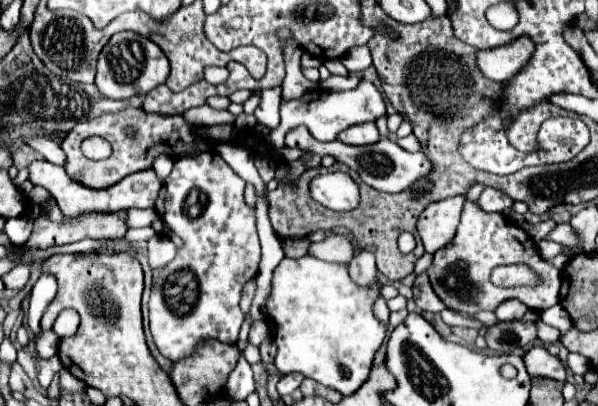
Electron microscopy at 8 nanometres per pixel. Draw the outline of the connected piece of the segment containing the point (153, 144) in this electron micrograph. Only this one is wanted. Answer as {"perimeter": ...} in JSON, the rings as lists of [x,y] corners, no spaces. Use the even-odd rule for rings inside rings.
{"perimeter":[[[127,108],[119,114],[101,114],[93,120],[85,120],[79,122],[69,134],[67,138],[61,142],[61,150],[67,156],[65,162],[65,172],[81,182],[83,186],[89,186],[93,190],[103,190],[113,186],[115,182],[119,182],[121,178],[139,172],[139,170],[147,170],[153,164],[153,158],[161,152],[169,154],[171,158],[177,158],[181,152],[185,152],[187,148],[191,150],[193,144],[197,144],[197,140],[203,138],[203,132],[199,128],[193,128],[185,122],[183,116],[161,116],[161,114],[149,114],[143,108]],[[127,130],[133,130],[133,134],[129,136]],[[99,134],[101,138],[109,140],[109,144],[113,146],[113,154],[107,160],[89,160],[81,154],[81,142],[87,136]]]}

